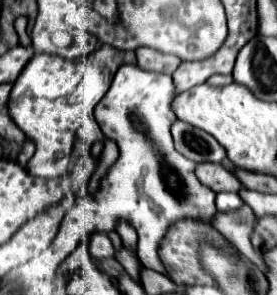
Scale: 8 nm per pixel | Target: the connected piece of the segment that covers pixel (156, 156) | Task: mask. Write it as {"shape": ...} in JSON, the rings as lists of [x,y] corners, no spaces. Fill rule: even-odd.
{"shape":[[[137,65],[119,67],[111,89],[95,109],[97,123],[105,137],[117,141],[119,157],[101,179],[99,189],[93,195],[79,197],[75,207],[63,217],[59,233],[47,249],[47,259],[53,267],[75,251],[85,235],[95,231],[111,233],[119,221],[127,221],[139,235],[139,261],[147,269],[167,275],[159,249],[171,225],[181,219],[197,219],[205,225],[213,223],[217,213],[215,193],[195,177],[197,163],[173,147],[171,123],[177,119],[173,113],[175,97],[177,89],[171,75],[145,71]]]}

